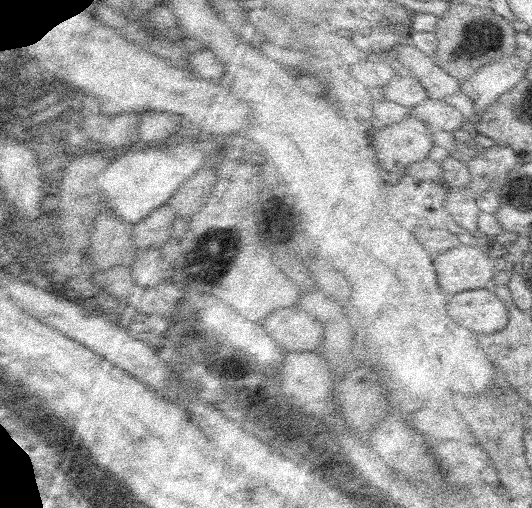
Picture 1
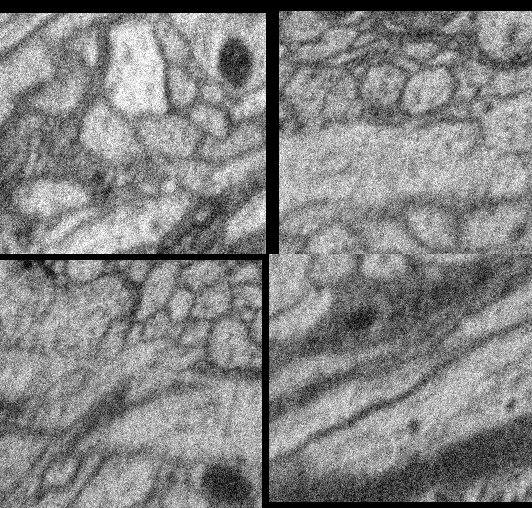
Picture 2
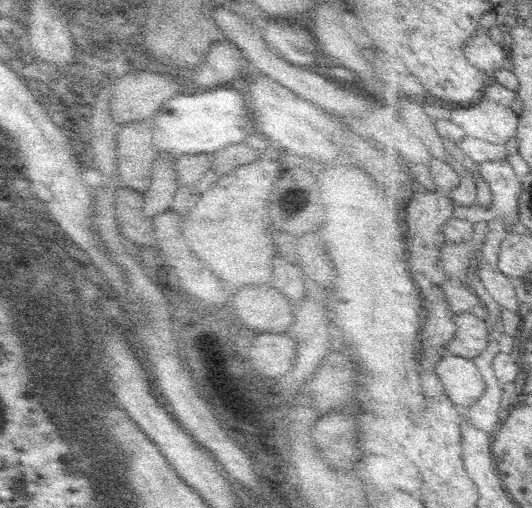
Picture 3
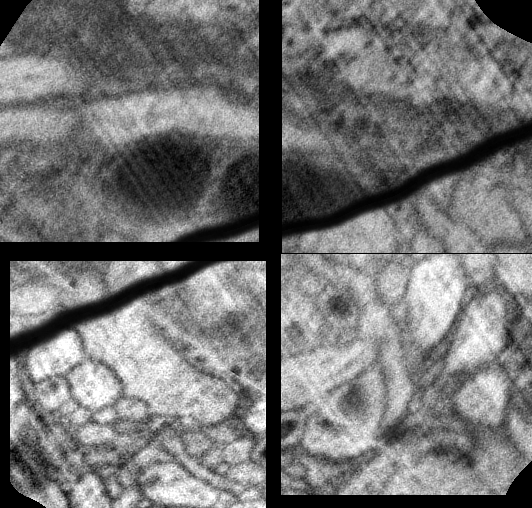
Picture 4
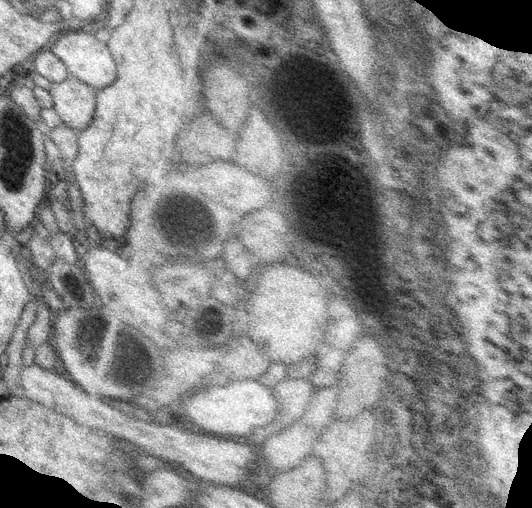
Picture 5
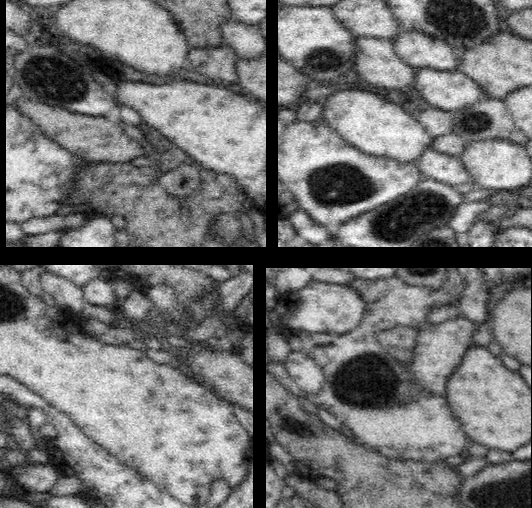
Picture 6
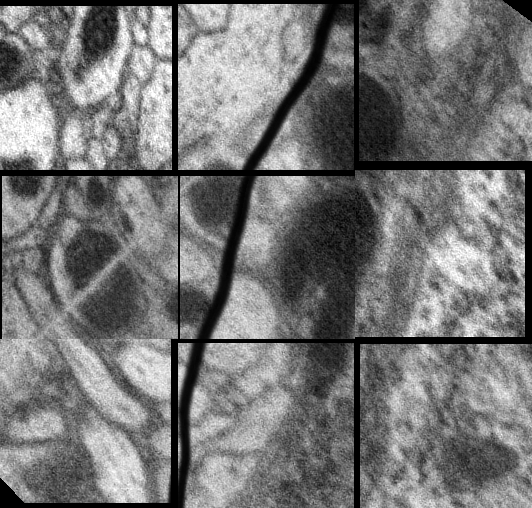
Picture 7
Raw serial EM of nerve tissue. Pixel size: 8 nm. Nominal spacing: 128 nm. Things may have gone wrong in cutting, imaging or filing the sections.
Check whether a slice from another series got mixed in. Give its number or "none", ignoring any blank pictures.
6

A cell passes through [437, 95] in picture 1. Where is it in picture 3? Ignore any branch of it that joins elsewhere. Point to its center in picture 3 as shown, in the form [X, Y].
[506, 187]

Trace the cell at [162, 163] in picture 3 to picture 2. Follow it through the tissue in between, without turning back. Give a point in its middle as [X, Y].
[208, 117]

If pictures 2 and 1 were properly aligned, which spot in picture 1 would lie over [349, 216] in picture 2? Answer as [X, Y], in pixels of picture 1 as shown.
[340, 295]

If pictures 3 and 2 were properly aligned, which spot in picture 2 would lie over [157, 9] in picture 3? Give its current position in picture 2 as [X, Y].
[8, 89]

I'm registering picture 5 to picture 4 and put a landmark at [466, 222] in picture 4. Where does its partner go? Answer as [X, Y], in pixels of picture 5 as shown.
[338, 410]

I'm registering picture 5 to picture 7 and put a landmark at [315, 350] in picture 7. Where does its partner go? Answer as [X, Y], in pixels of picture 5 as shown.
[364, 311]

